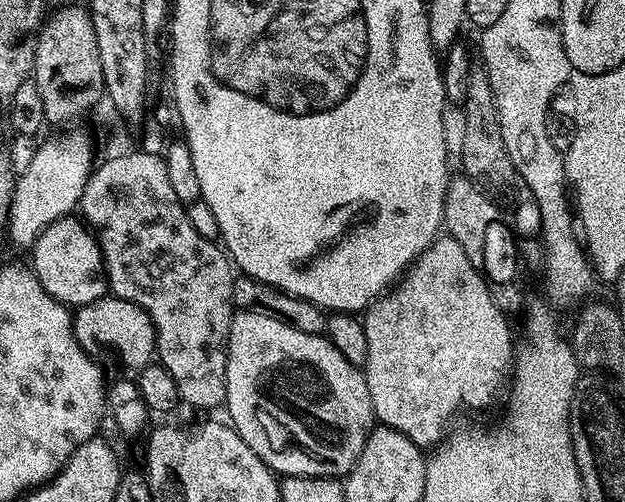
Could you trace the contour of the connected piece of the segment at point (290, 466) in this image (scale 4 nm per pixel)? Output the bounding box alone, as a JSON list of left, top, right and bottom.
[224,311,375,478]

